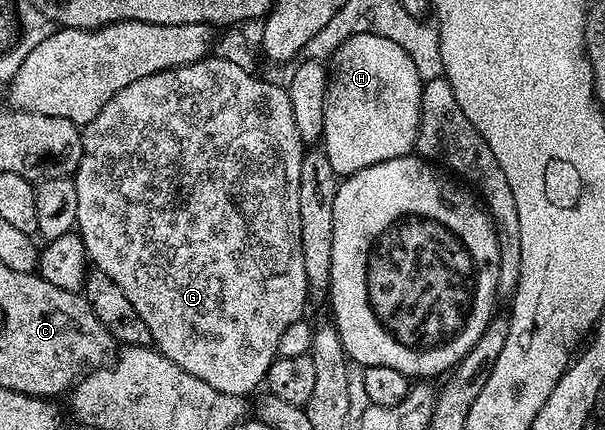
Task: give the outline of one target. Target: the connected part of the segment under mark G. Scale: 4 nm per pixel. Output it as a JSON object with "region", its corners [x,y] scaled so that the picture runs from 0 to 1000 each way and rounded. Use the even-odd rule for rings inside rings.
{"region":[[[349,126],[316,149],[264,163],[258,172],[245,172],[245,181],[231,181],[225,191],[205,200],[205,209],[198,209],[182,230],[172,247],[172,256],[165,256],[165,265],[159,265],[159,274],[152,274],[152,284],[134,300],[134,312],[136,365],[129,379],[129,393],[119,402],[119,416],[126,442],[126,507],[129,509],[126,537],[139,563],[147,612],[160,630],[179,637],[179,647],[185,647],[185,656],[192,665],[198,665],[198,674],[212,693],[212,702],[218,702],[218,712],[225,712],[225,730],[231,730],[238,758],[246,767],[253,807],[260,809],[269,828],[291,842],[291,851],[311,860],[311,870],[324,870],[324,879],[344,888],[344,898],[350,898],[359,912],[402,926],[412,923],[412,912],[425,893],[431,895],[438,886],[446,844],[460,828],[460,798],[469,767],[476,767],[476,758],[483,758],[491,744],[501,742],[504,726],[499,723],[506,716],[506,679],[509,681],[506,640],[502,637],[502,581],[496,581],[496,377],[499,374],[502,330],[496,321],[496,302],[489,302],[489,284],[483,274],[483,237],[478,212],[471,202],[458,205],[456,198],[431,186],[420,167],[397,163],[387,144]]]}

